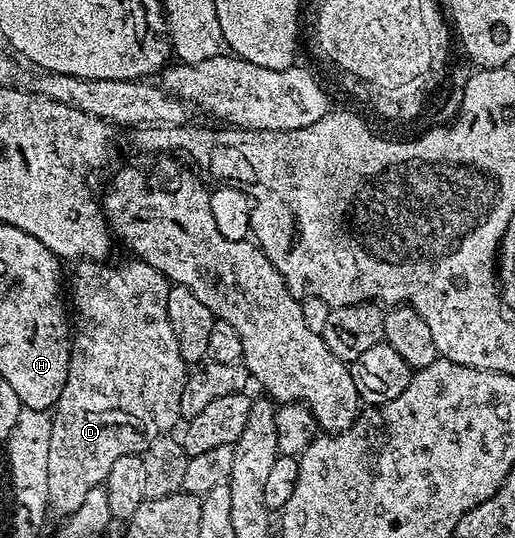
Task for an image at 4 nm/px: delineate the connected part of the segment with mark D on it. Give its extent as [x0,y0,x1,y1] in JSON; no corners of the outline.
[47,260,189,516]

